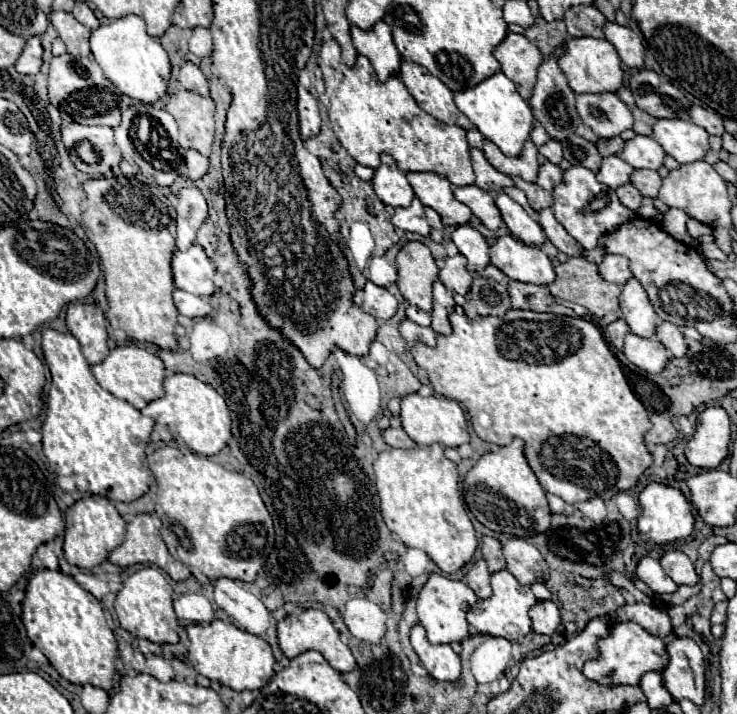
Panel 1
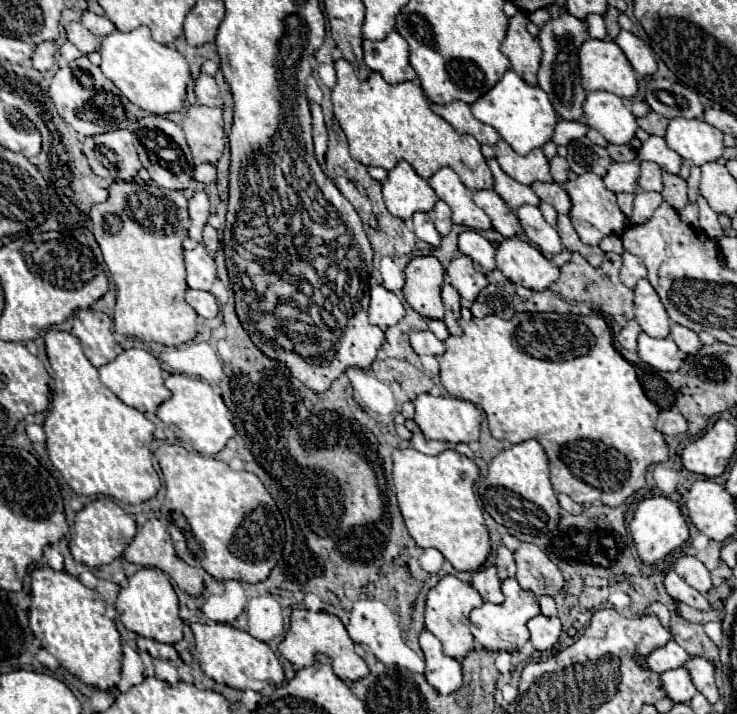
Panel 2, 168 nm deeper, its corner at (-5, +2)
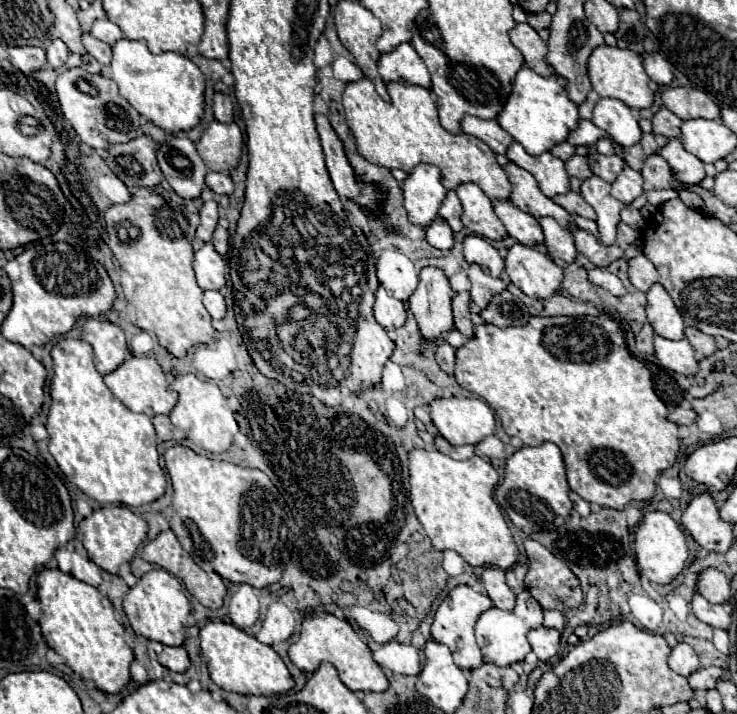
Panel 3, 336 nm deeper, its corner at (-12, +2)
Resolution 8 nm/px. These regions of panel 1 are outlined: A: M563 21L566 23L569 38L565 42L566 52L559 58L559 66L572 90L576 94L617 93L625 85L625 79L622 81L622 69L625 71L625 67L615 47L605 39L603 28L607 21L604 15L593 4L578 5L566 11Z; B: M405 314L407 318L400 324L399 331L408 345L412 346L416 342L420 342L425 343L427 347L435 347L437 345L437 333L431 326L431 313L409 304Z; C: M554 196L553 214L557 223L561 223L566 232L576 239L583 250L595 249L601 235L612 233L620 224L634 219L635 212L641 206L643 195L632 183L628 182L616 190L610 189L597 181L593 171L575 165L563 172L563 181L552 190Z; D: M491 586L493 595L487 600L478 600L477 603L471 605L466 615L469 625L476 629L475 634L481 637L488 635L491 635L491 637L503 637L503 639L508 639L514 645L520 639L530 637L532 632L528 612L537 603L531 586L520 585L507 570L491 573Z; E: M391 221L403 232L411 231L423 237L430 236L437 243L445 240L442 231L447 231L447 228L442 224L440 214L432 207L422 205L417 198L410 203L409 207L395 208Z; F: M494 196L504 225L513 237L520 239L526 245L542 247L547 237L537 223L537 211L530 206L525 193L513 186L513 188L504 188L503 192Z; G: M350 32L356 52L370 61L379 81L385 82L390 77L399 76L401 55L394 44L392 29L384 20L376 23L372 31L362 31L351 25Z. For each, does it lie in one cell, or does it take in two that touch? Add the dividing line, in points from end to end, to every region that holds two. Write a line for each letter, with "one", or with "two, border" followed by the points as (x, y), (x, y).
A: two, border (569, 37), (591, 36), (604, 38)
B: two, border (407, 318), (422, 326), (430, 326)
C: two, border (616, 190), (617, 198), (627, 208), (635, 211)
D: one
E: two, border (425, 206), (423, 210), (430, 235)
F: two, border (503, 192), (508, 194), (535, 217)
G: one

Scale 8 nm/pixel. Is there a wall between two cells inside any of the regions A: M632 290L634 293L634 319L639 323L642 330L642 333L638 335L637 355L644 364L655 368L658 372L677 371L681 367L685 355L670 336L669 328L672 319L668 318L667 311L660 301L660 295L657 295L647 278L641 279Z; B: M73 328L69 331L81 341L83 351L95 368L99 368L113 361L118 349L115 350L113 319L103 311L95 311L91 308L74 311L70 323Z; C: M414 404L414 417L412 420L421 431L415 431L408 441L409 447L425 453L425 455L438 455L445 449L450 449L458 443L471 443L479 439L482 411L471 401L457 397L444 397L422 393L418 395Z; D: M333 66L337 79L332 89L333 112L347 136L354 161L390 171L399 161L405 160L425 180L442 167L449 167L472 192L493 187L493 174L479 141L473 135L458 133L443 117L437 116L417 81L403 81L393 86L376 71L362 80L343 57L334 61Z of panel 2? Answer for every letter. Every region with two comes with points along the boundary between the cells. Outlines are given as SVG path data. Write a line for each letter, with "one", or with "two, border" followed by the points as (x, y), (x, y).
A: two, border (642, 332), (656, 337), (669, 336)
B: one
C: two, border (421, 431), (429, 439), (449, 442), (453, 446)
D: one

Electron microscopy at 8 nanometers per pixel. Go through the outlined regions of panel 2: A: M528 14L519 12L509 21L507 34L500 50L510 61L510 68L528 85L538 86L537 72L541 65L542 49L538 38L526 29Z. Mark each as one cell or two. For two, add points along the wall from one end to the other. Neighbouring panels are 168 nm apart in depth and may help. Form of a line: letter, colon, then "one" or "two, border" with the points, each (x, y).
A: one

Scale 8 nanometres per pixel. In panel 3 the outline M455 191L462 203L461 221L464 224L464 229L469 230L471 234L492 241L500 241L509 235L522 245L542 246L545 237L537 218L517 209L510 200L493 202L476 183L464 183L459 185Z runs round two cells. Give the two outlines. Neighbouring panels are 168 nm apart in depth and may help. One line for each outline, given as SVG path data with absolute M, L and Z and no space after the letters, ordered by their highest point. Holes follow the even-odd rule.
M464 183L455 191L462 203L461 221L464 229L469 230L471 234L492 241L500 241L508 237L508 230L494 211L493 201L479 185Z
M510 200L493 202L493 208L508 230L508 235L517 239L517 243L530 247L542 246L545 237L537 218L517 209Z

